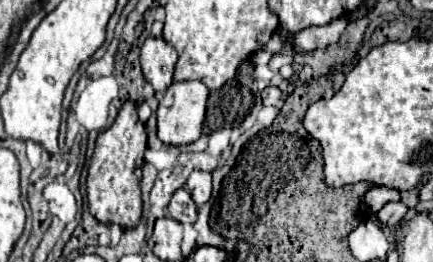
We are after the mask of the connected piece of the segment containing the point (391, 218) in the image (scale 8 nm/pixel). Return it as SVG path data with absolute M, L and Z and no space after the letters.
M399 200L399 202L389 202L389 204L385 204L379 212L377 212L377 216L379 216L379 220L385 224L385 226L395 226L395 224L399 224L401 220L403 220L403 216L407 214L407 206Z

